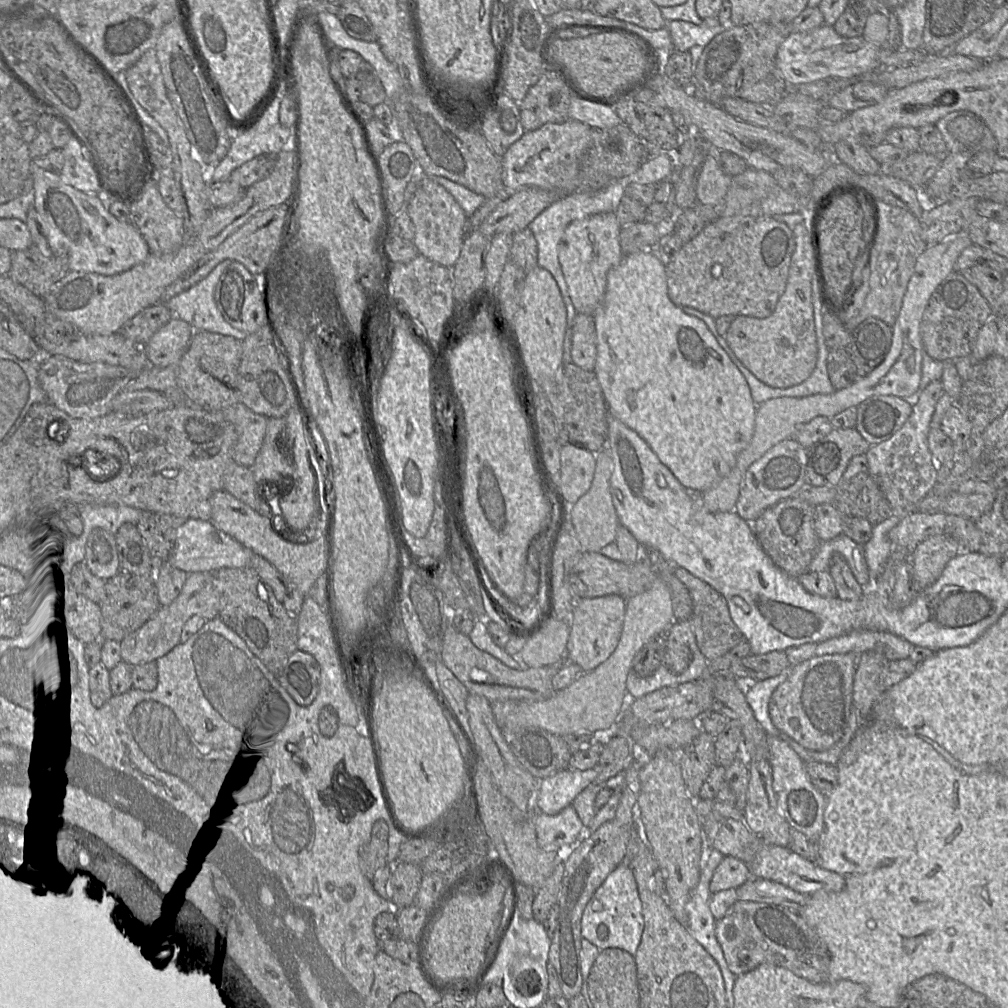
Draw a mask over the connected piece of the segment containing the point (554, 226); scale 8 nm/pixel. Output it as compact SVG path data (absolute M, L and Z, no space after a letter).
M619 179L609 183L604 188L599 190L579 190L562 196L558 201L552 203L544 211L542 211L529 225L528 228L533 233L537 242L537 265L543 269L548 270L555 279L566 310L567 310L567 324L563 341L563 363L573 363L571 358L571 344L572 344L572 328L573 320L577 314L575 307L572 304L568 293L568 287L561 269L558 259L558 244L563 236L566 227L574 220L582 219L590 215L614 212L616 211L622 197L625 195L625 188L627 179Z

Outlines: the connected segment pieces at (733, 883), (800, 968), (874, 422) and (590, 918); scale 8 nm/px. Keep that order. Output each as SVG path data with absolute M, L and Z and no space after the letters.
M725 856L715 869L709 889L712 894L738 888L751 878L748 866L738 858Z
M737 901L716 921L715 936L729 970L736 976L761 964L786 968L812 983L829 980L830 953L826 943L795 911L774 904Z
M873 396L857 407L855 429L871 445L890 439L913 411L906 400L892 396Z
M619 865L596 890L584 909L581 920L582 938L595 945L600 951L618 948L634 956L644 930L642 902L632 869Z

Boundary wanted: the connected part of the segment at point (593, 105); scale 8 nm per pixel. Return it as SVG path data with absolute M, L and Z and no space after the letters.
M571 95L569 118L585 123L593 129L610 128L622 123L613 107L611 104L582 100Z

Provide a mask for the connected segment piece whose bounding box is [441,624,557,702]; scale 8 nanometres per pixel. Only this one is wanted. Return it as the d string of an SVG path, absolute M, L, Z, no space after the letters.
M450 624L443 638L441 661L467 688L469 693L483 696L490 702L540 701L555 693L552 687L552 679L557 673L557 665L510 668L491 654L478 649L469 635L460 633Z

